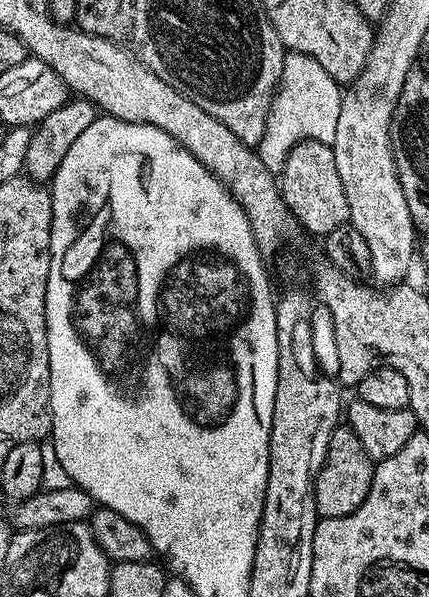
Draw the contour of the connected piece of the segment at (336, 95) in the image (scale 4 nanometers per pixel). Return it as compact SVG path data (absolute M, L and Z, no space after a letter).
M287 52L283 55L283 71L275 98L271 101L269 120L265 124L265 136L261 136L257 153L261 164L276 176L282 175L285 160L301 142L320 142L331 147L337 133L337 120L341 116L343 90L317 60L311 56Z

